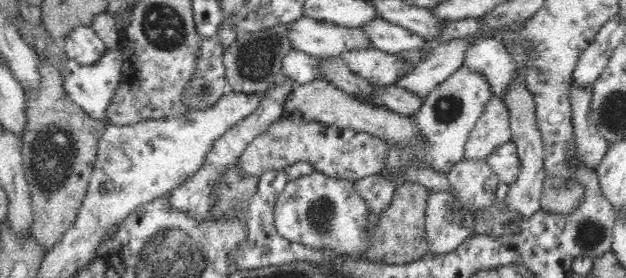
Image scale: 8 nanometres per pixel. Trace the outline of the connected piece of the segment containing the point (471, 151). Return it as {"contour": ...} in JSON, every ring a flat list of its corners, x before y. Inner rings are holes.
{"contour":[[492,95,477,125,469,135,464,157,470,160,486,161,495,149,509,141,512,141,510,112,504,99]]}

